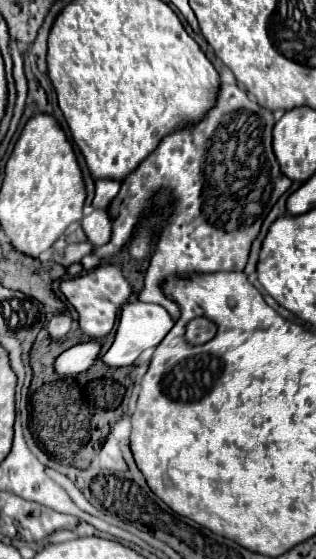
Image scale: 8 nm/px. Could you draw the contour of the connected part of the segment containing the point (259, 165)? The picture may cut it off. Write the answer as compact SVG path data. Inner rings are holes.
M220 85L216 105L196 123L166 135L154 153L144 159L144 163L134 169L120 187L120 193L112 199L108 207L108 215L112 221L112 237L106 245L94 247L92 255L108 261L114 259L120 249L130 241L134 235L136 225L144 219L150 207L150 197L156 189L168 187L174 191L174 212L167 225L157 234L156 251L150 259L150 265L144 275L144 287L138 293L140 301L162 305L174 321L178 321L178 305L164 297L162 281L172 273L212 273L212 271L244 271L250 243L258 237L260 225L278 197L292 185L292 181L280 171L276 155L272 151L272 127L274 115L270 109L260 107L244 89L238 85Z

